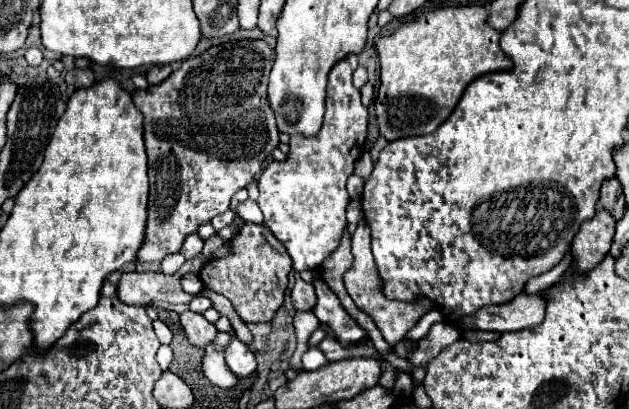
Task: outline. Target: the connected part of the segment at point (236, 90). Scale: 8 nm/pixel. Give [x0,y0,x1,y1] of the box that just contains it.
[131,41,279,261]

